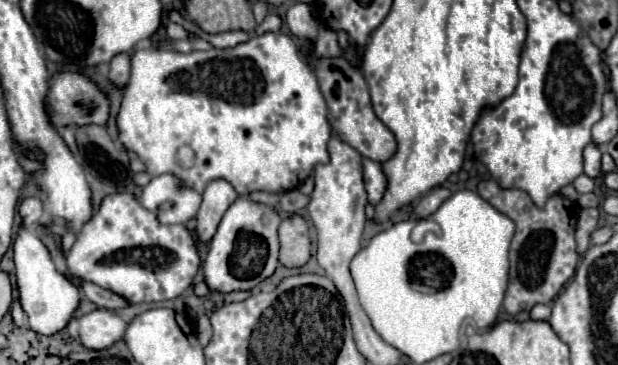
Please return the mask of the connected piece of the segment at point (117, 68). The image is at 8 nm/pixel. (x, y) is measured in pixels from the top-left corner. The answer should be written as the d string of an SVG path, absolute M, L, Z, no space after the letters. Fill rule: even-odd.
M118 53L110 61L110 79L118 87L124 87L124 83L128 81L128 75L130 75L130 53Z

